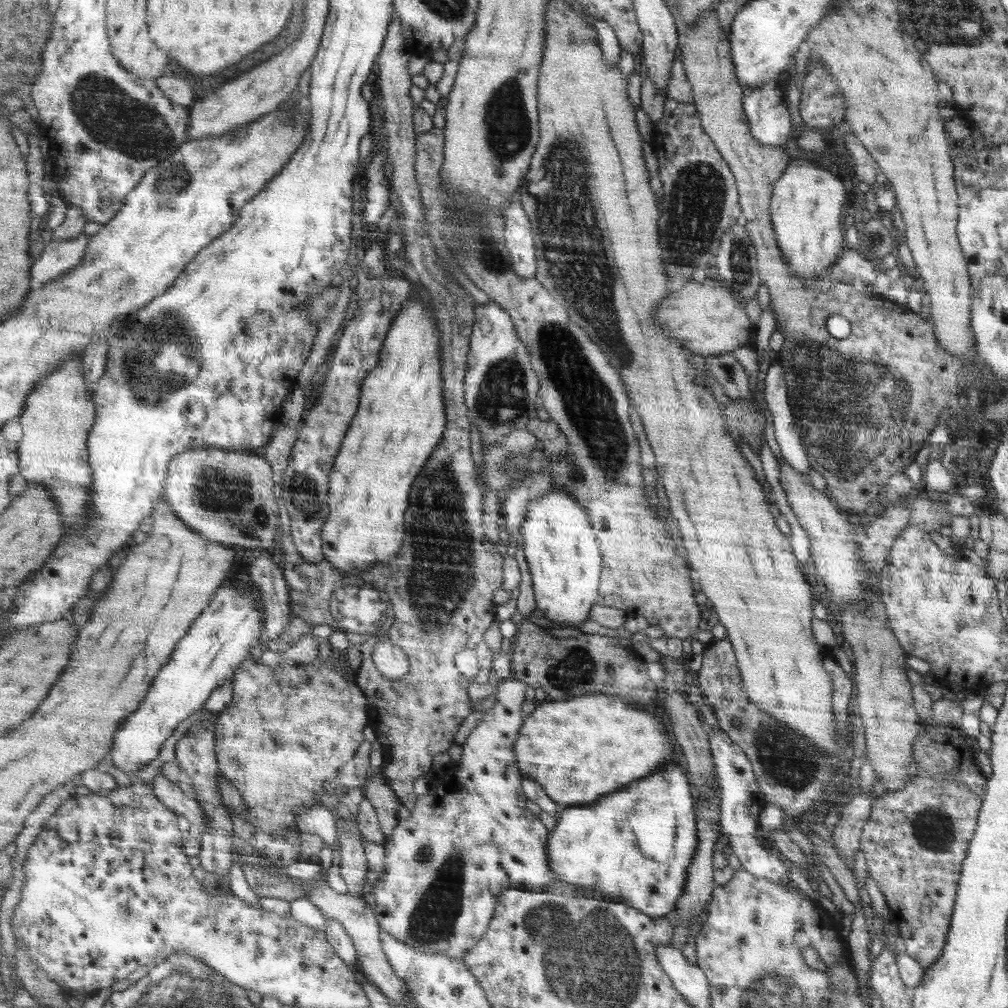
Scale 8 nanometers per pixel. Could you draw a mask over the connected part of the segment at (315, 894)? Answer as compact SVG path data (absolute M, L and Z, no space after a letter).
M323 886L323 888L315 888L309 896L309 900L325 914L325 916L331 916L331 918L337 918L341 924L345 924L347 932L351 934L351 938L355 940L355 946L357 946L357 956L359 956L359 972L371 982L375 984L383 996L387 996L391 1000L393 1006L397 1006L399 1002L403 1002L407 998L407 988L405 988L405 982L401 982L391 964L389 964L389 958L385 954L385 950L381 948L381 922L379 922L379 916L375 914L375 908L373 904L363 896L363 898L355 898L351 894L337 894L333 888L329 886Z

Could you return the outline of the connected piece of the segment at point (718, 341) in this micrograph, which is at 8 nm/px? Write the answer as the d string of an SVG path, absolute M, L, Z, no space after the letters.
M705 280L703 284L689 282L685 288L669 292L653 310L653 318L659 324L667 340L677 342L681 350L697 356L717 356L737 350L751 332L747 316L729 288L717 288L717 282Z

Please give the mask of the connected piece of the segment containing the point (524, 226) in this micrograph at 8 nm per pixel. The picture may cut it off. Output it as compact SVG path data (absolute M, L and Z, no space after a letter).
M521 194L513 196L511 206L505 210L503 216L507 218L505 240L509 254L513 258L513 270L521 280L535 280L539 274L537 246L535 246L531 220L523 208Z

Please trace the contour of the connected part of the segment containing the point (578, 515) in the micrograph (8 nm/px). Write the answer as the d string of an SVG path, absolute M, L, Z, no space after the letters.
M553 484L541 500L529 502L521 534L521 550L533 574L539 610L561 628L575 628L587 620L591 606L595 604L597 582L601 576L601 554L587 510L577 502L577 498L571 498L565 488Z

